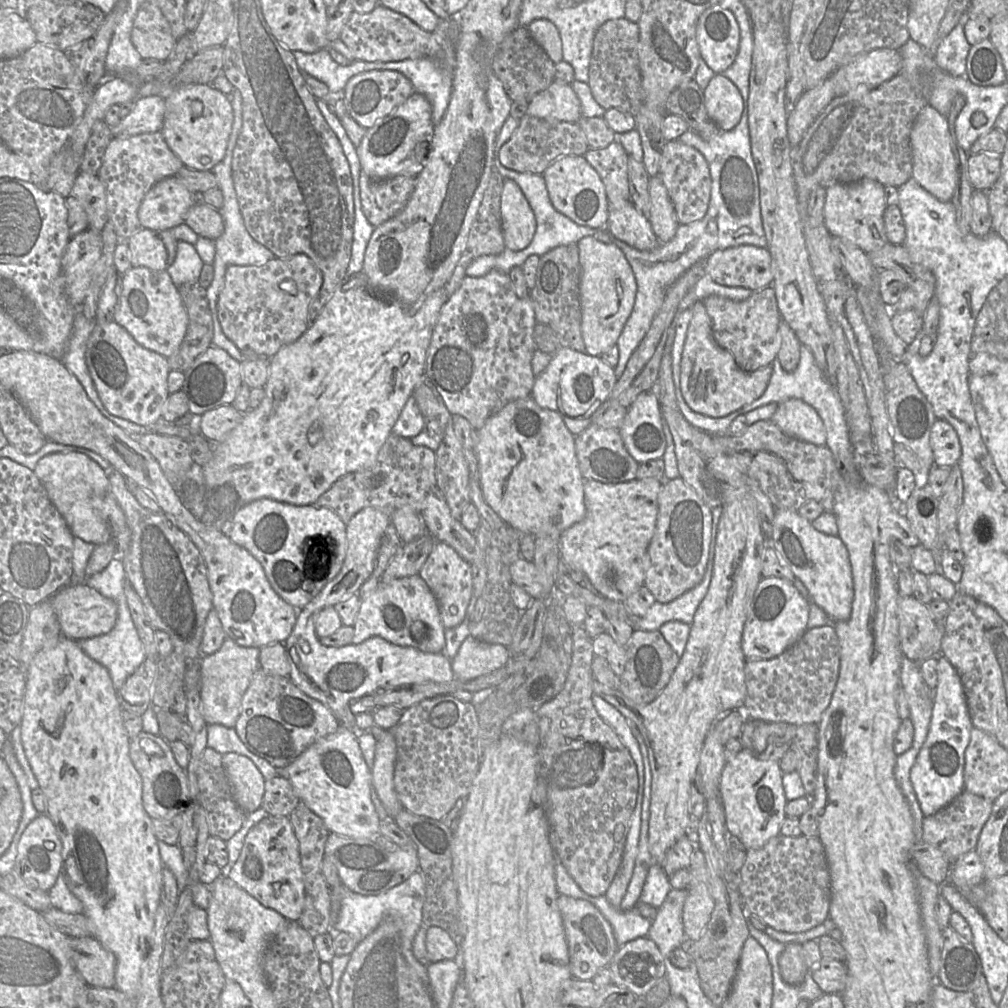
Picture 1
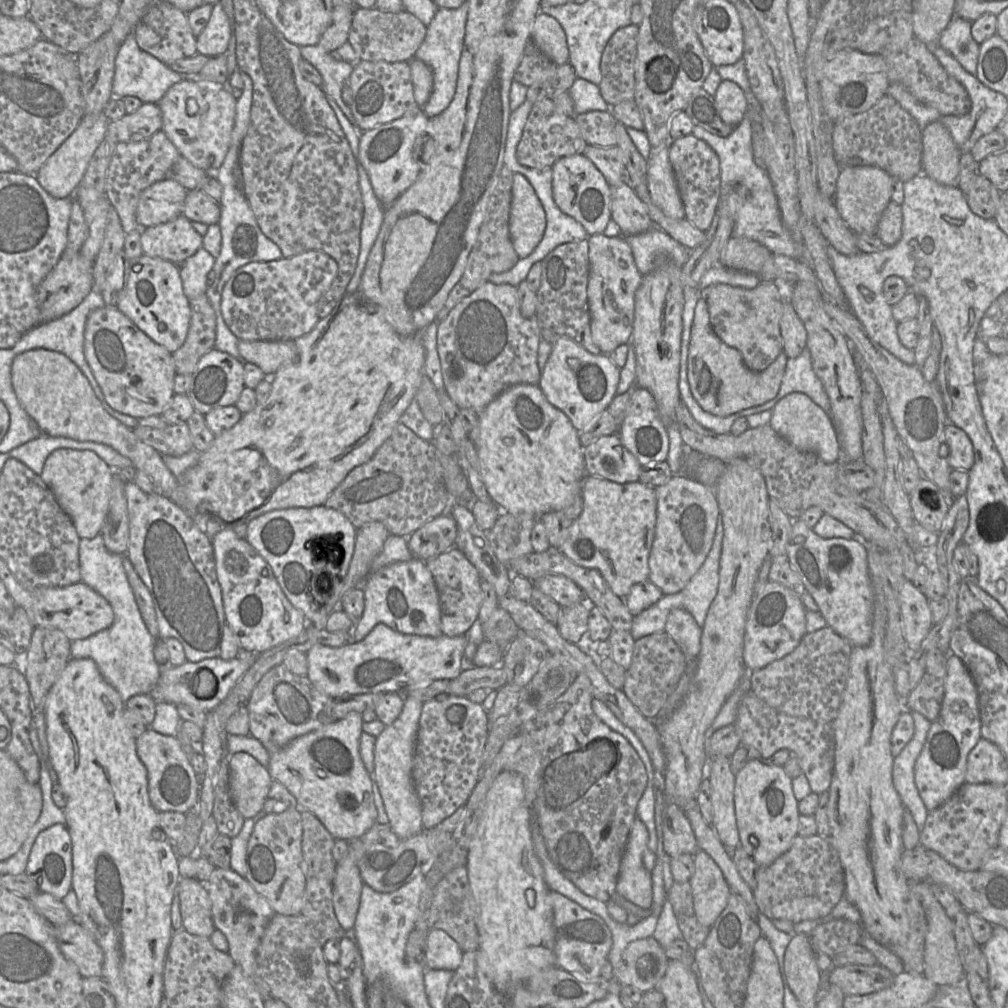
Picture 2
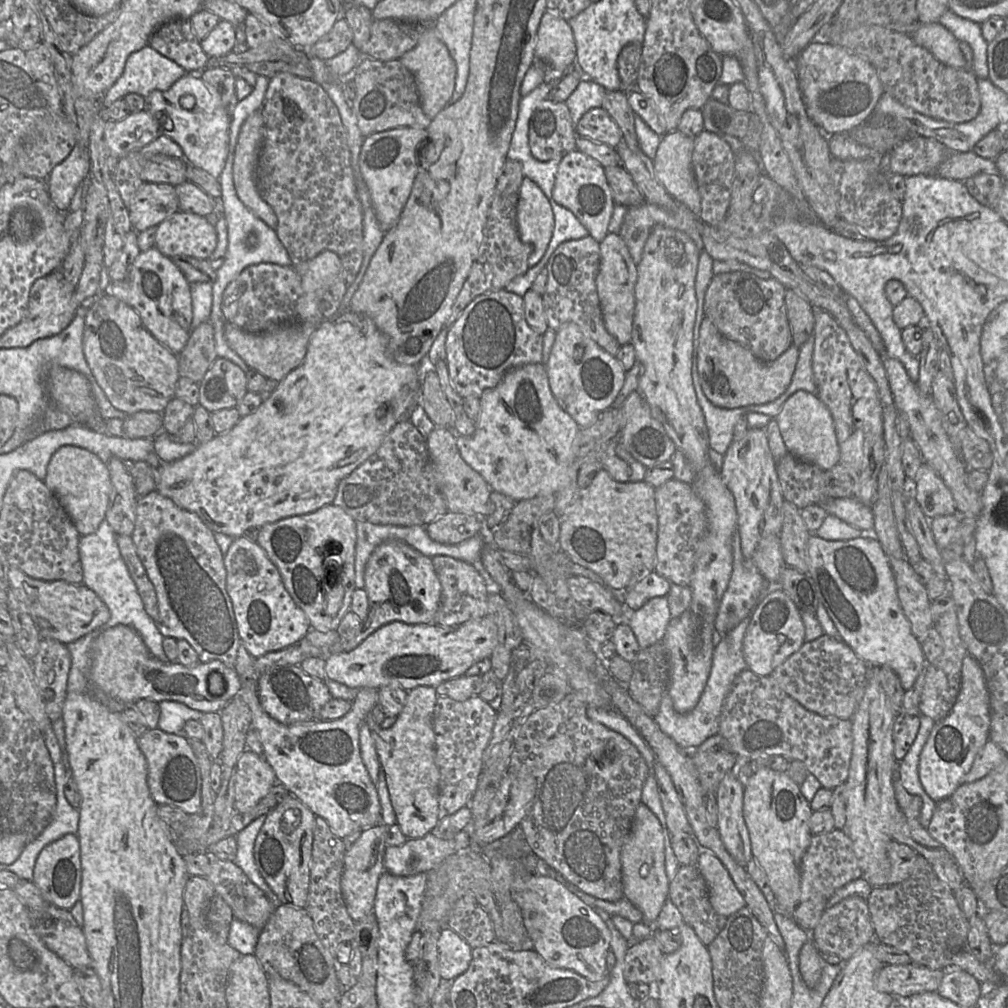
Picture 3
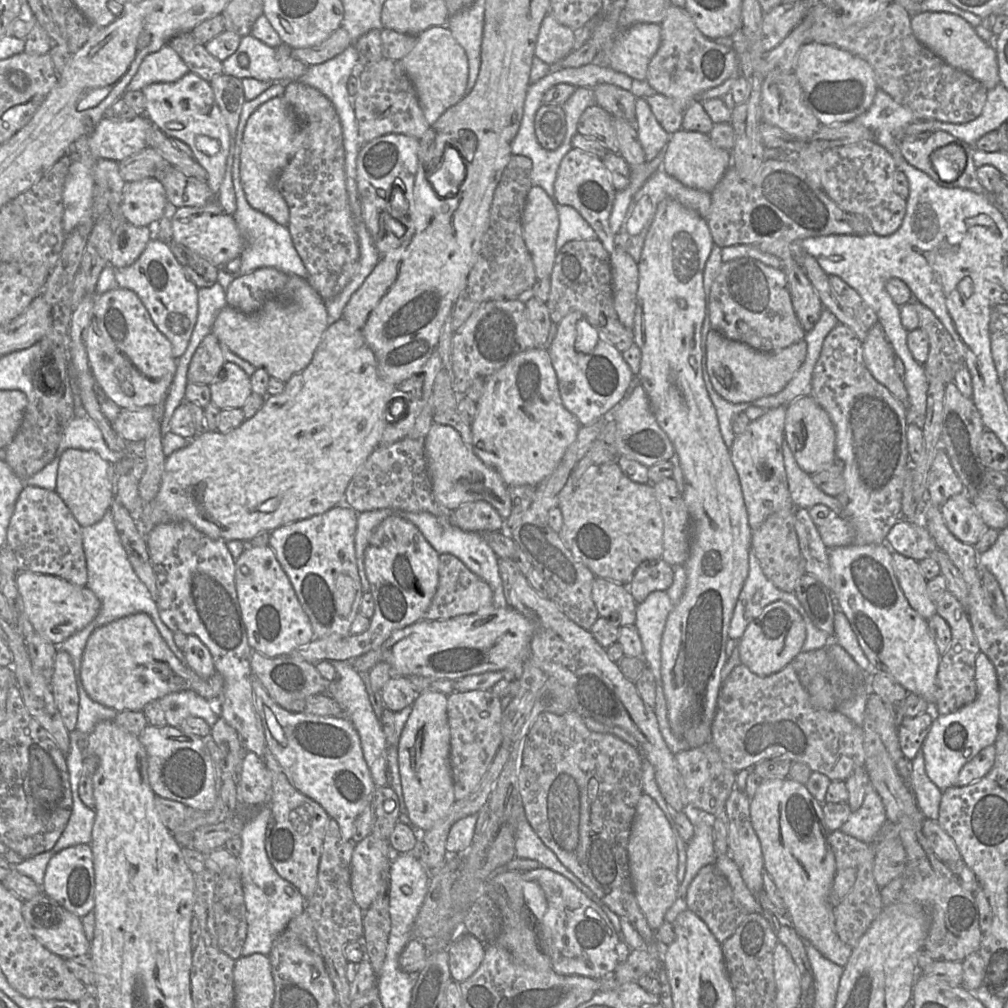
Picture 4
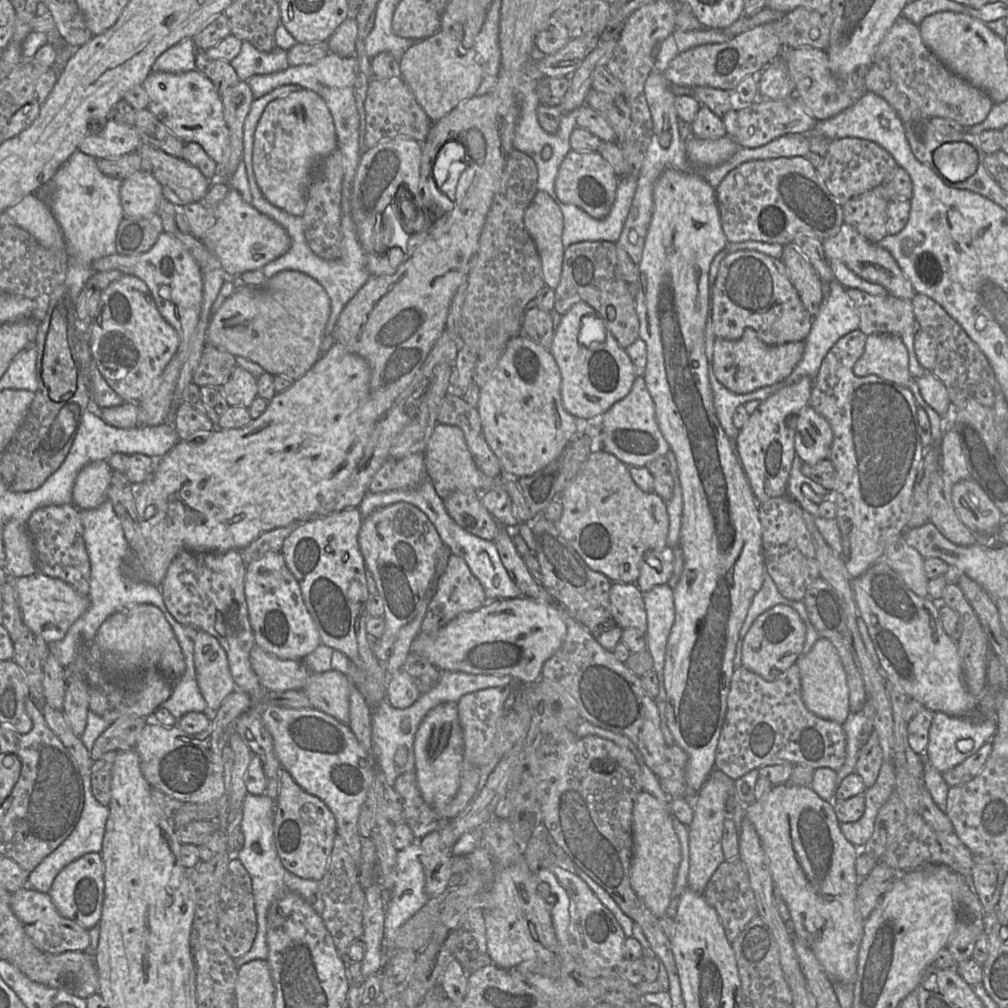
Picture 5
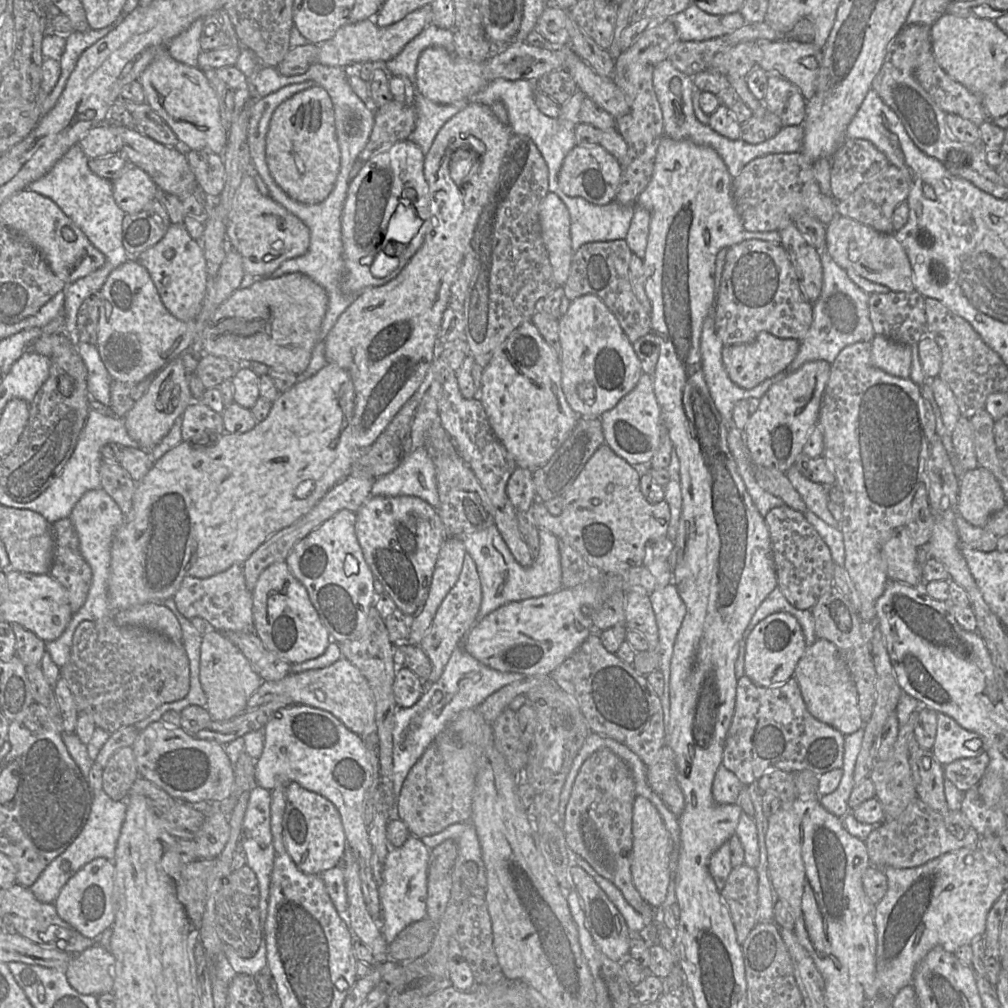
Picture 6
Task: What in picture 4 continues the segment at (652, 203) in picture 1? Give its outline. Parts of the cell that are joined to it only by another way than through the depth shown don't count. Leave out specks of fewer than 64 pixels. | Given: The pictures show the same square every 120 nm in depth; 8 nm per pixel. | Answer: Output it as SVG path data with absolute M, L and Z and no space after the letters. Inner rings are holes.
M683 129L670 136L662 162L662 169L684 186L707 192L713 191L730 166L732 166L731 151L717 147L708 134Z

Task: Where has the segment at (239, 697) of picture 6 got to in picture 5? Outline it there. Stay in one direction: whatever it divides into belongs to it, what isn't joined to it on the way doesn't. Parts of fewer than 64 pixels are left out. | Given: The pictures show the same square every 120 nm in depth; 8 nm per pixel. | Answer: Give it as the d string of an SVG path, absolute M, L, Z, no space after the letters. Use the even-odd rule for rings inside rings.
M199 630L194 640L194 662L197 683L210 711L216 712L225 698L236 690L228 658L219 641L209 633Z

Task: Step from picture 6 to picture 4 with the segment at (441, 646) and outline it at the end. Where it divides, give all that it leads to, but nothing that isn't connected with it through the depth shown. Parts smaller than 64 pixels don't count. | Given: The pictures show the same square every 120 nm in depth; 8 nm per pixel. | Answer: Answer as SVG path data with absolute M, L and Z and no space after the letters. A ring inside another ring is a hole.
M452 554L439 557L439 581L436 593L422 620L445 620L460 615L475 614L497 604L499 600L491 586Z

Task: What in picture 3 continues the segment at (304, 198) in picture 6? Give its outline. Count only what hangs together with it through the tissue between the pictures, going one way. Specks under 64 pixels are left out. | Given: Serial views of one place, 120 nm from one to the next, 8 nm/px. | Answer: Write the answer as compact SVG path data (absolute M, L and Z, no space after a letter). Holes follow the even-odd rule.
M261 110L253 112L241 126L233 164L235 189L242 203L269 227L276 230L278 219L259 194L256 168L263 145L264 118Z

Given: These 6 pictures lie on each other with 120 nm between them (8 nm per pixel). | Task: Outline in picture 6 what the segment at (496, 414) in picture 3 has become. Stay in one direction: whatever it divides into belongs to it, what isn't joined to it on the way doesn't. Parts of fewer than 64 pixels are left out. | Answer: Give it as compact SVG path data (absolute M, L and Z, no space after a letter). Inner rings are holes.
M530 320L508 336L484 368L480 401L494 434L514 458L517 467L530 470L536 470L549 461L569 437L580 417L565 398L558 356Z

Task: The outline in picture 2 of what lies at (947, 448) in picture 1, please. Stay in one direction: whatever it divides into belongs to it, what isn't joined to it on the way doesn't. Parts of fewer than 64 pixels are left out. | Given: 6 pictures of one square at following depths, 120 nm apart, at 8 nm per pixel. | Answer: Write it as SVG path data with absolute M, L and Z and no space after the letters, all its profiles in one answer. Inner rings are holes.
M948 423L944 428L944 443L949 447L947 461L952 469L969 471L974 464L974 449L966 432Z

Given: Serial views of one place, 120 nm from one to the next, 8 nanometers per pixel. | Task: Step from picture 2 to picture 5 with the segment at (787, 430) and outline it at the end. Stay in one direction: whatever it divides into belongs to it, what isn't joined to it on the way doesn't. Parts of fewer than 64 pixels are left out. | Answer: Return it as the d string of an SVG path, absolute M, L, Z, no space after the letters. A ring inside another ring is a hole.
M812 406L804 407L797 416L794 447L796 456L806 464L828 459L833 432L828 421Z

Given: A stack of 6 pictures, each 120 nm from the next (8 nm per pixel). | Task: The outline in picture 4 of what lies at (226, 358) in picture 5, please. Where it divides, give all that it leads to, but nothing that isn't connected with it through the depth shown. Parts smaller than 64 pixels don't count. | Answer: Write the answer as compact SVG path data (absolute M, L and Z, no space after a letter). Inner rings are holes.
M210 333L196 349L187 373L189 383L210 385L220 371L226 360L222 353L220 342L217 337Z

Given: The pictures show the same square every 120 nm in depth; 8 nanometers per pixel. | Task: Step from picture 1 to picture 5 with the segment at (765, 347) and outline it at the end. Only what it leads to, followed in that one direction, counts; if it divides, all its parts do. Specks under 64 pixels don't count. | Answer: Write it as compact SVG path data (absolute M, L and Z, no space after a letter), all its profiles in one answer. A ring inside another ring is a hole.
M754 250L727 253L722 259L711 290L711 318L713 333L718 338L738 340L747 328L751 328L767 345L804 342L813 321L790 281L782 259Z

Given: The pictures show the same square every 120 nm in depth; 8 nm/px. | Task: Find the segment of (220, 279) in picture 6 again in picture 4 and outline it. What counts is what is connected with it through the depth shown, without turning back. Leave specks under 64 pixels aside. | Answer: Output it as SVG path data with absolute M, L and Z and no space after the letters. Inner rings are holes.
M117 287L97 297L87 329L86 351L99 389L121 409L138 409L164 403L177 371L177 359L173 356L170 341L156 327L135 292Z

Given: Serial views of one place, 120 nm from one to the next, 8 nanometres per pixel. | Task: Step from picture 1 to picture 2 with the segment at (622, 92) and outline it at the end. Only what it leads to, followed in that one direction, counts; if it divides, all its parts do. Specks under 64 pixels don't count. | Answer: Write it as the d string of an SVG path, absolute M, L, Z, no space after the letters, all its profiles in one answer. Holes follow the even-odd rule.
M634 24L619 28L603 50L599 89L610 107L634 99L638 32Z

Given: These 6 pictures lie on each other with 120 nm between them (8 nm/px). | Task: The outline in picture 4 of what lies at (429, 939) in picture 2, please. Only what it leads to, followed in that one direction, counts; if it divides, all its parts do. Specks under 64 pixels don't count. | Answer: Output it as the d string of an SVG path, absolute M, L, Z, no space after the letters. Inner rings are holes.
M462 934L447 948L451 978L463 982L480 966L484 958L485 945L470 934Z

